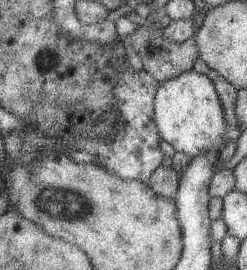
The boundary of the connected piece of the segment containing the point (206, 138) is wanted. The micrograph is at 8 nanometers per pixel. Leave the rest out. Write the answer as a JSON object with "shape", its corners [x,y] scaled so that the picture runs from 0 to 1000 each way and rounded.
{"shape":[[[773,256],[640,307],[619,396],[615,437],[652,526],[684,533],[704,559],[737,559],[773,589],[818,559],[903,544],[919,463],[866,315],[830,274]]]}

